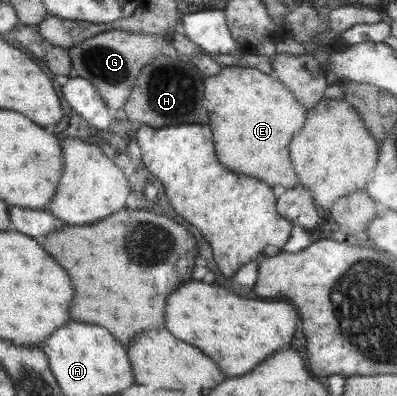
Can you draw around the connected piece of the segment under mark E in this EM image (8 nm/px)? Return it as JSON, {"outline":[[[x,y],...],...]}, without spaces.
{"outline":[[[223,66],[220,72],[204,78],[204,100],[207,116],[210,118],[210,130],[214,136],[214,152],[218,162],[230,172],[242,172],[254,176],[270,186],[280,184],[291,189],[299,184],[288,154],[288,143],[304,124],[306,110],[294,98],[294,95],[273,75],[269,76],[250,67]]]}

